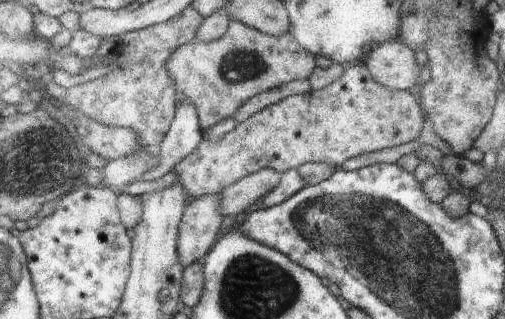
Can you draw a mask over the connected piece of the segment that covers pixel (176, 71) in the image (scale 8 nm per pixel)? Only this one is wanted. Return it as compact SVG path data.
M230 21L227 32L213 42L189 42L173 52L167 68L175 78L177 85L177 104L181 100L189 100L197 112L199 124L203 132L224 120L229 120L235 112L260 92L281 88L291 80L308 79L317 67L316 56L301 48L291 33L283 36L269 35L239 21Z

